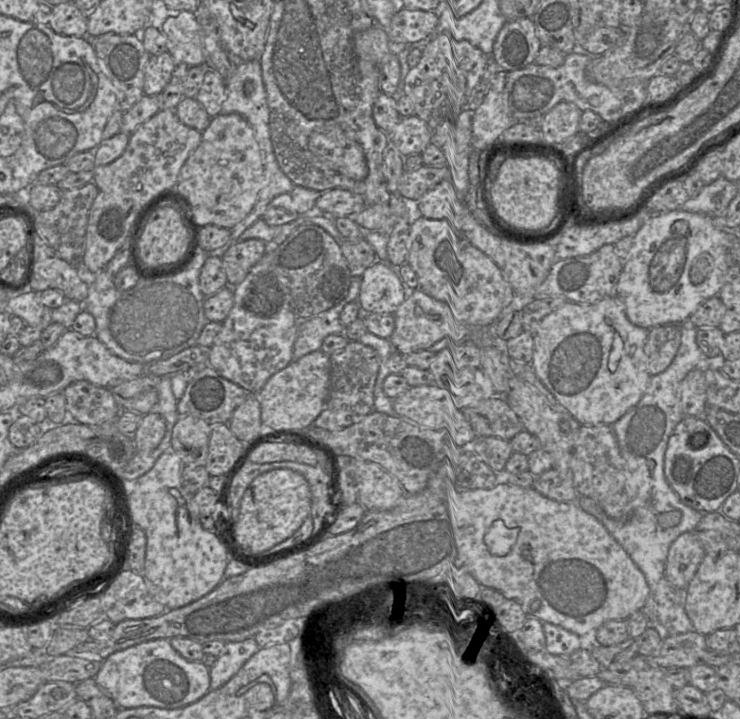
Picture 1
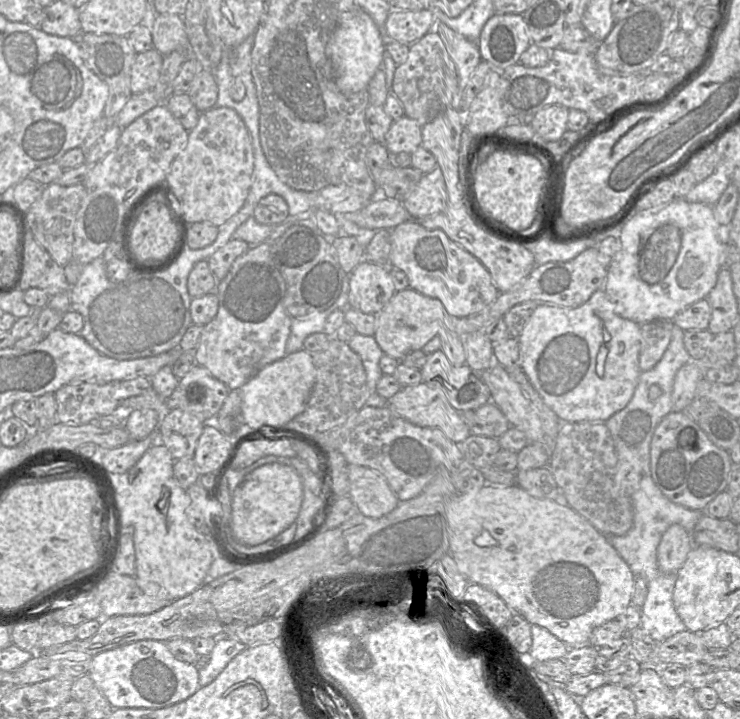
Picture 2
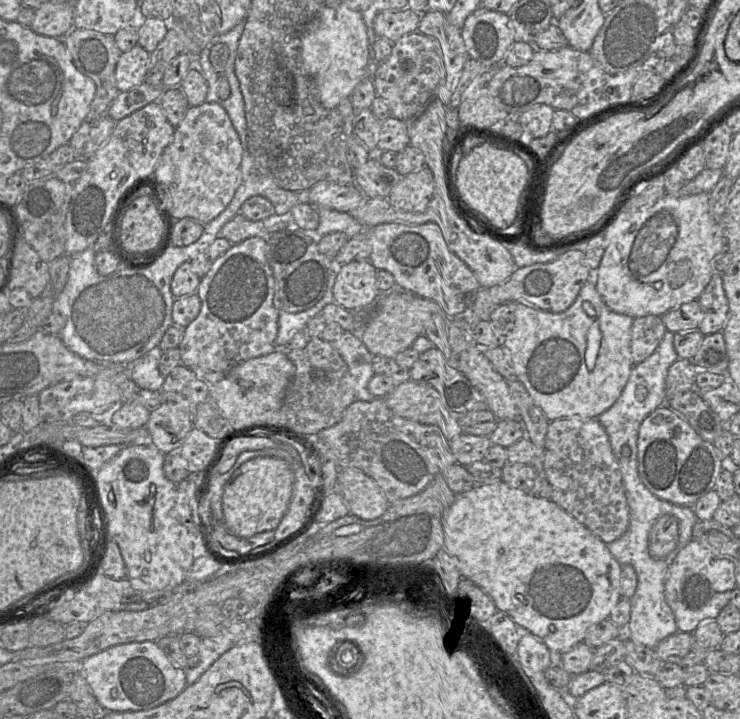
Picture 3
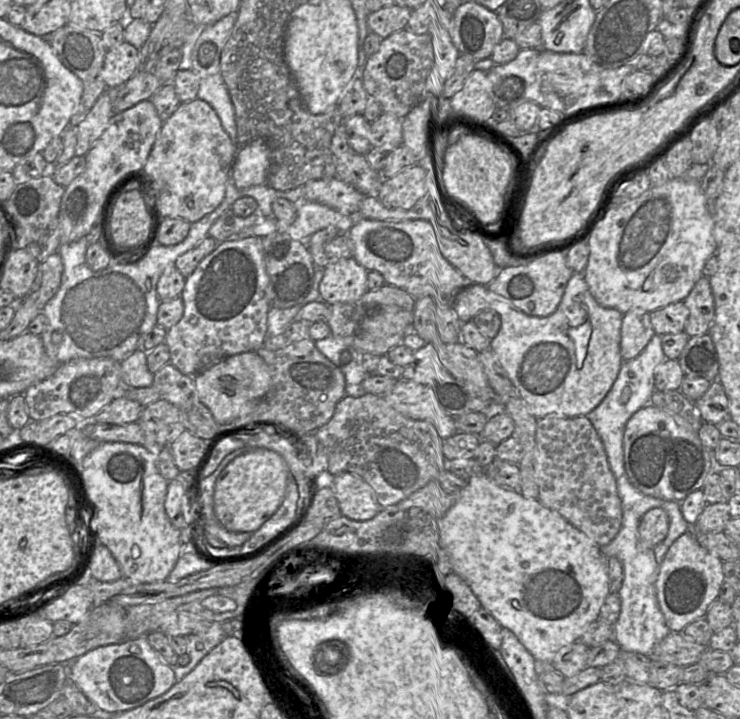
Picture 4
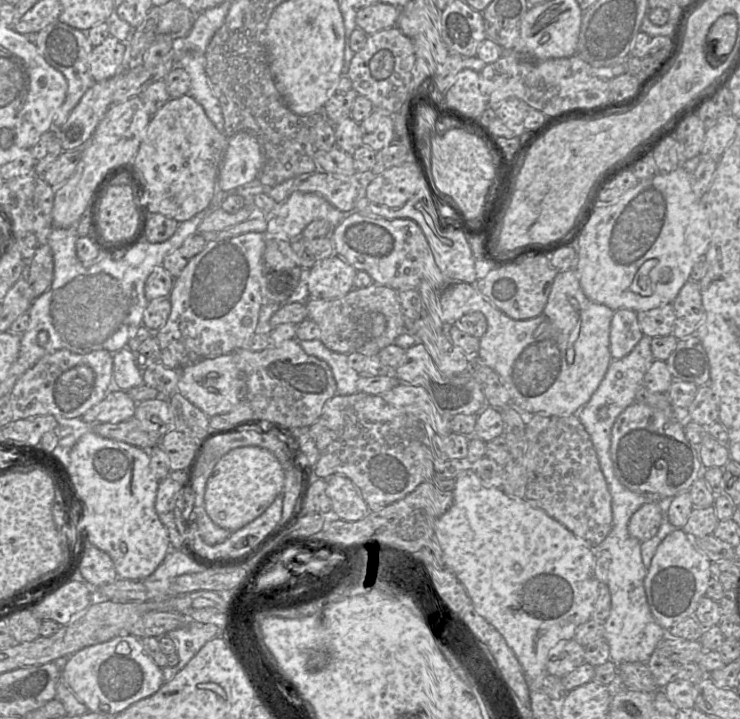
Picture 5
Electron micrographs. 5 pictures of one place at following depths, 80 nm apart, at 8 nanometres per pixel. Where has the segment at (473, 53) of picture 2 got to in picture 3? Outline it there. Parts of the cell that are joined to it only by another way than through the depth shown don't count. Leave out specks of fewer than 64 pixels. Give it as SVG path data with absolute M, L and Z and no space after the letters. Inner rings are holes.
M435 10L421 14L417 32L434 37L441 45L446 78L436 89L435 97L451 107L454 89L469 59L460 29L448 21L446 14Z

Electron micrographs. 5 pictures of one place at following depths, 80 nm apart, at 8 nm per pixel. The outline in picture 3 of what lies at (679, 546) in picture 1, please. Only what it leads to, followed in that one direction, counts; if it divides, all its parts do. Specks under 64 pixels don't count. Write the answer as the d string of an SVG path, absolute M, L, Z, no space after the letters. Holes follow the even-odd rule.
M672 515L659 517L649 535L649 550L656 559L666 559L678 547L679 524Z

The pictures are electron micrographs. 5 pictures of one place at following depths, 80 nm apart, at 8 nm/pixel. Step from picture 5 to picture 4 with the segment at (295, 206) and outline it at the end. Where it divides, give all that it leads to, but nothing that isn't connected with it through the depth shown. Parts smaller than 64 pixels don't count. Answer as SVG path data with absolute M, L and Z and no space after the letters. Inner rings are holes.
M305 198L294 204L297 216L284 233L295 240L307 241L315 232L330 226L338 229L341 234L346 234L355 223L363 218L360 210L345 214L325 204Z

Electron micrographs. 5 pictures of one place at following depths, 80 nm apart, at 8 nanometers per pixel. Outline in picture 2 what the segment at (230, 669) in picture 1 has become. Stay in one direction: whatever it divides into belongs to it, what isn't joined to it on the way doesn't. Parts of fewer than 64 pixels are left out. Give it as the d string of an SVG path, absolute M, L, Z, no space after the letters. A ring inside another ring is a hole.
M217 639L209 663L199 670L200 687L212 683L229 662L246 648L247 646L238 640Z

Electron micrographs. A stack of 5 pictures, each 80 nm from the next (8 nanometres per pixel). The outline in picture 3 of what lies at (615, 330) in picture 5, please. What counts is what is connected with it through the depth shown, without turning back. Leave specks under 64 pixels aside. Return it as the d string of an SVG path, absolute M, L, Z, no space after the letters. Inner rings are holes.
M659 316L634 318L631 331L631 355L634 365L650 357L667 332Z

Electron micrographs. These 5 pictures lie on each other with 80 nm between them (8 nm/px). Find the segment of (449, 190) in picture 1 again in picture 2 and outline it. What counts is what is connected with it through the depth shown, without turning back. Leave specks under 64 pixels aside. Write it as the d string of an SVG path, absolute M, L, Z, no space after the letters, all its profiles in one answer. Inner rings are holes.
M436 166L429 173L425 173L414 189L403 199L401 199L404 207L410 213L412 219L418 219L441 212L446 204L447 188L445 177L442 170Z

